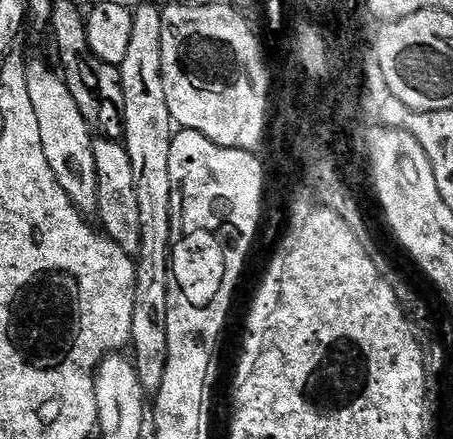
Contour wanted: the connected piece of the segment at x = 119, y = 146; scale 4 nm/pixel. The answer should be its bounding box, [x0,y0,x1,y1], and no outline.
[94,138,140,256]

